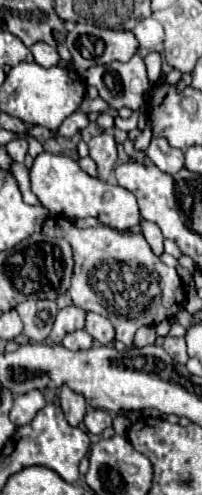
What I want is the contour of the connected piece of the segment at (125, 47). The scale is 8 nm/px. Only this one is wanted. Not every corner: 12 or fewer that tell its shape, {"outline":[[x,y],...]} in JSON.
{"outline":[[76,24],[66,36],[74,70],[128,62],[138,40],[126,30]]}

